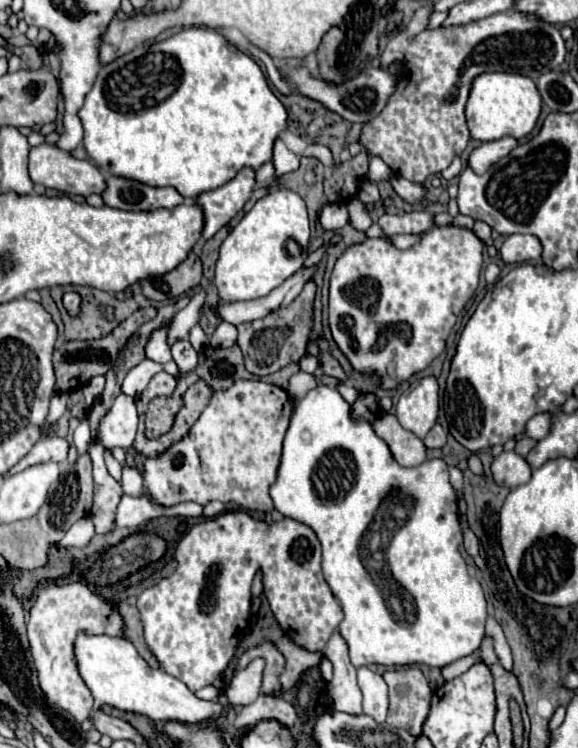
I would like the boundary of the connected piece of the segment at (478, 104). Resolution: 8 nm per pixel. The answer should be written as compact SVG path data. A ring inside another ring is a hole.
M483 72L473 78L469 98L465 104L467 128L473 140L491 142L503 136L525 138L537 124L541 112L541 96L529 76L513 72Z

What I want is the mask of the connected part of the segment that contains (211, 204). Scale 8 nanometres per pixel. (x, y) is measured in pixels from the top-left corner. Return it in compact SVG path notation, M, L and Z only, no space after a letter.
M243 168L227 184L209 190L197 198L197 202L205 212L203 240L209 240L219 228L229 224L229 220L239 210L243 210L245 202L251 198L253 188L255 188L255 170Z

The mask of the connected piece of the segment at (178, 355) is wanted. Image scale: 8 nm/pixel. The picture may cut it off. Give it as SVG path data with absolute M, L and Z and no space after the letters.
M183 340L183 342L173 344L171 352L173 352L175 364L179 366L179 376L185 376L191 370L195 370L195 366L197 366L197 352L189 344L189 340Z

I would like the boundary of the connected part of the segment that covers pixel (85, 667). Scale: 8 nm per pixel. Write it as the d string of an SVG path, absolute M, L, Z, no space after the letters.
M79 632L73 642L73 656L85 686L95 698L97 708L109 704L119 710L143 714L151 720L177 720L185 724L205 722L215 724L221 732L225 730L225 710L217 700L201 700L191 690L187 690L181 680L165 674L163 670L149 668L149 664L139 656L135 646L121 636Z

